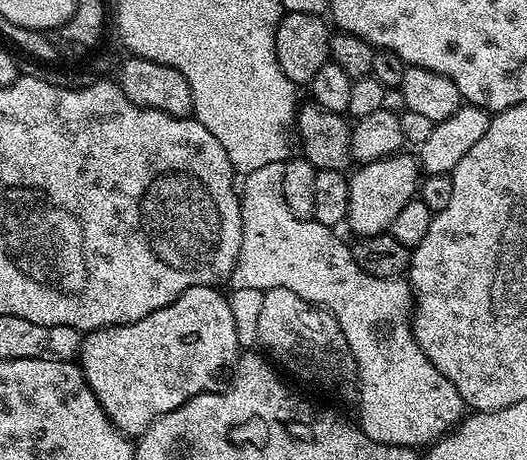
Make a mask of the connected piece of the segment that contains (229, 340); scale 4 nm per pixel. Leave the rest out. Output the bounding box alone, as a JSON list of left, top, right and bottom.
[80,286,240,437]

